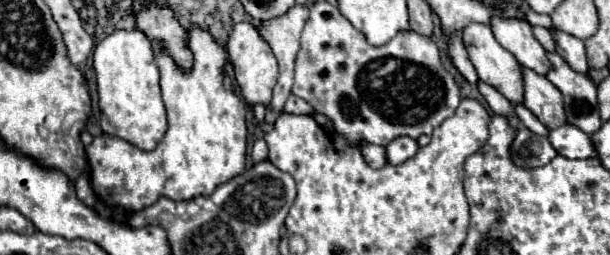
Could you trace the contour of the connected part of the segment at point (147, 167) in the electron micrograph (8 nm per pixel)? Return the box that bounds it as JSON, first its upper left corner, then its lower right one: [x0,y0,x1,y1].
[86,28,246,214]

